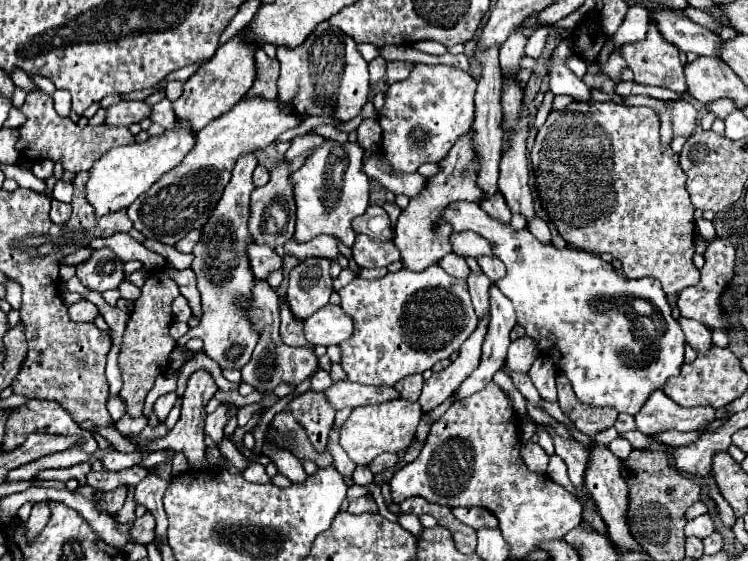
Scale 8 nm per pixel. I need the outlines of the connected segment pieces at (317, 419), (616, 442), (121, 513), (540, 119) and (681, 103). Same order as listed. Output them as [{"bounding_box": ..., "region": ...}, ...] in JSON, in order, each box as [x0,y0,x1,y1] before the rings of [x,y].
[{"bounding_box":[288,392,334,452],"region":[[[304,392],[288,402],[288,412],[304,426],[312,446],[324,452],[328,442],[328,430],[334,424],[334,410],[320,392]]]},{"bounding_box":[608,436,632,458],"region":[[[618,436],[618,438],[614,438],[614,440],[608,444],[608,450],[610,450],[612,454],[616,454],[618,458],[628,458],[628,454],[632,452],[632,446],[630,446],[630,442],[628,442],[626,438]]]},{"bounding_box":[116,486,136,522],"region":[[[122,486],[122,488],[126,488],[126,502],[124,502],[124,506],[116,512],[116,520],[120,520],[120,522],[128,522],[128,520],[134,520],[136,516],[134,516],[134,508],[136,508],[136,502],[132,500],[132,492],[134,492],[134,486]]]},{"bounding_box":[534,90,554,131],"region":[[[548,90],[544,96],[544,100],[542,105],[538,108],[537,114],[536,114],[536,118],[535,118],[535,122],[534,122],[534,129],[535,131],[538,130],[538,128],[540,126],[542,126],[542,124],[544,124],[548,114],[550,113],[550,109],[551,109],[551,104],[552,101],[554,99],[554,95],[553,93]]]},{"bounding_box":[660,100,698,136],"region":[[[660,100],[670,114],[674,136],[692,136],[698,124],[698,110],[688,100]]]}]

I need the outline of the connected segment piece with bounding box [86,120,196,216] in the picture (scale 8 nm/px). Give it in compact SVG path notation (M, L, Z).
M176 120L176 124L160 136L150 136L146 142L118 146L108 150L92 168L90 180L86 182L88 202L94 206L96 214L108 214L120 208L128 208L140 194L144 194L162 174L170 172L184 160L184 156L192 150L196 140L196 130L188 124L188 120Z

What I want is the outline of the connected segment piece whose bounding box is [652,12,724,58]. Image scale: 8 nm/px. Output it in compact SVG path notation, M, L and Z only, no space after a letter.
M654 12L652 20L656 20L662 36L678 50L694 52L698 56L720 58L720 48L724 46L724 40L708 28L672 12Z

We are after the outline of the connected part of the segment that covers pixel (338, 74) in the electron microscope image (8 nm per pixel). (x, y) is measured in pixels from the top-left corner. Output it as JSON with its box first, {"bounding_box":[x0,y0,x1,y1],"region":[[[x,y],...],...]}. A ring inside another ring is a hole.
{"bounding_box":[278,22,368,120],"region":[[[328,22],[318,24],[300,48],[278,48],[280,62],[278,96],[300,114],[334,114],[340,120],[352,120],[362,114],[368,100],[368,64],[358,52],[356,42],[344,32],[336,32]]]}

